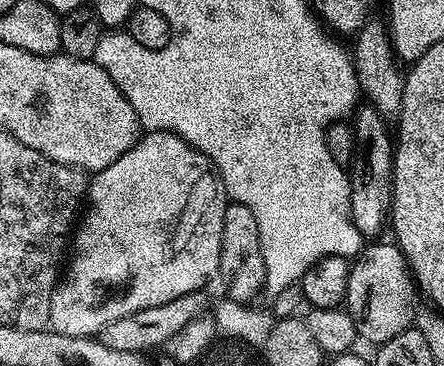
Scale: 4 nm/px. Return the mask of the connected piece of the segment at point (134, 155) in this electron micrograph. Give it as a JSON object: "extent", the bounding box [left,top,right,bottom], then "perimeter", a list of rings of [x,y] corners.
{"extent":[48,131,230,337],"perimeter":[[[148,131],[137,141],[136,146],[122,159],[114,159],[110,167],[95,174],[86,185],[86,208],[74,229],[70,241],[70,260],[66,272],[59,278],[50,299],[50,319],[48,324],[53,333],[74,335],[75,337],[96,337],[106,327],[106,323],[114,323],[114,319],[122,319],[122,315],[134,315],[138,311],[146,311],[146,307],[162,307],[162,303],[170,303],[170,299],[178,299],[182,295],[201,292],[211,277],[215,278],[220,271],[220,252],[222,251],[222,219],[226,219],[226,207],[230,198],[224,192],[224,185],[212,168],[212,160],[202,155],[190,143],[183,141],[173,133],[157,133]]]}

